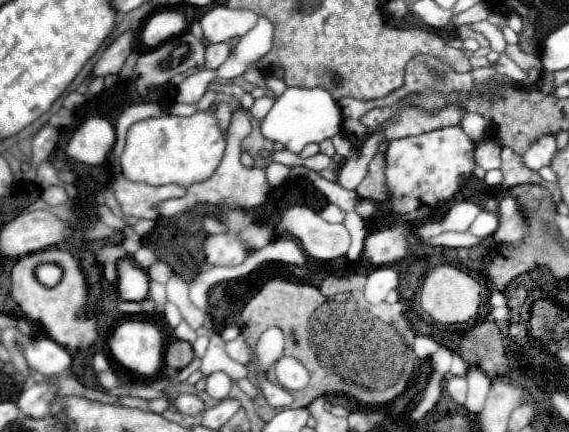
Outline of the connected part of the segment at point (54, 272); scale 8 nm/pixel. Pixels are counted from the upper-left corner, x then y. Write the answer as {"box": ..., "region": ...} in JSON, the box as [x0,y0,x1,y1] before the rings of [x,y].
{"box":[35,263,63,287],"region":[[[43,263],[43,265],[39,265],[39,267],[35,269],[37,279],[39,279],[43,285],[47,285],[47,287],[57,285],[57,283],[61,281],[61,273],[63,273],[61,267],[55,265],[55,263]]]}

